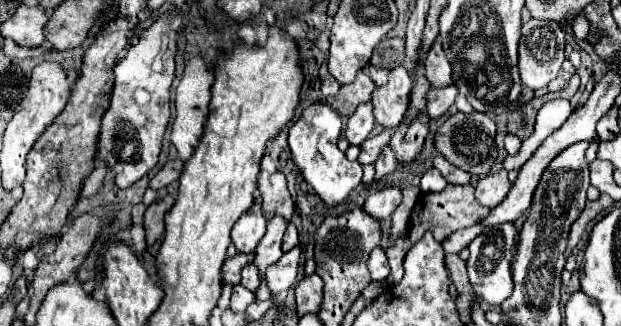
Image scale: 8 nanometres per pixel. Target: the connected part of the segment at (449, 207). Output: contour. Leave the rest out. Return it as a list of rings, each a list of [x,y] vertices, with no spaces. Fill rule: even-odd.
[[[447,185],[443,191],[439,193],[421,193],[411,219],[409,219],[409,241],[411,247],[427,233],[431,231],[435,235],[435,241],[445,241],[451,233],[471,227],[475,223],[479,223],[481,219],[485,219],[489,215],[489,209],[485,209],[483,205],[479,205],[475,201],[475,187],[473,185]]]

